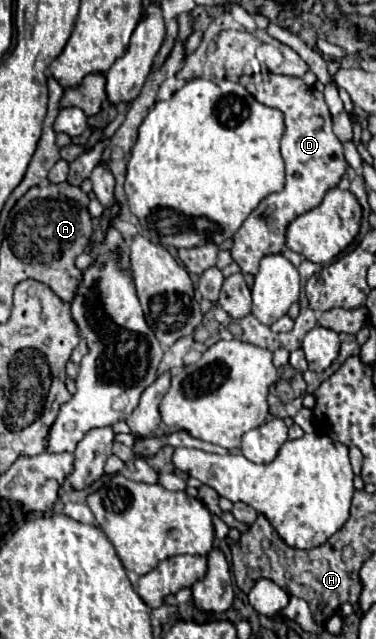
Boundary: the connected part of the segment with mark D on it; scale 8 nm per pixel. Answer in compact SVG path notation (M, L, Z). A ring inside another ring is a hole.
M257 74L251 76L245 88L261 104L279 108L285 114L285 136L281 140L281 156L287 168L287 184L281 192L263 198L261 204L251 212L251 216L233 236L233 260L239 264L241 272L255 276L263 256L279 254L285 248L285 232L287 226L295 220L295 216L301 216L311 208L319 206L325 192L339 184L349 164L343 156L343 144L331 130L331 114L323 96L319 92L313 92L313 88L305 86L301 78Z

